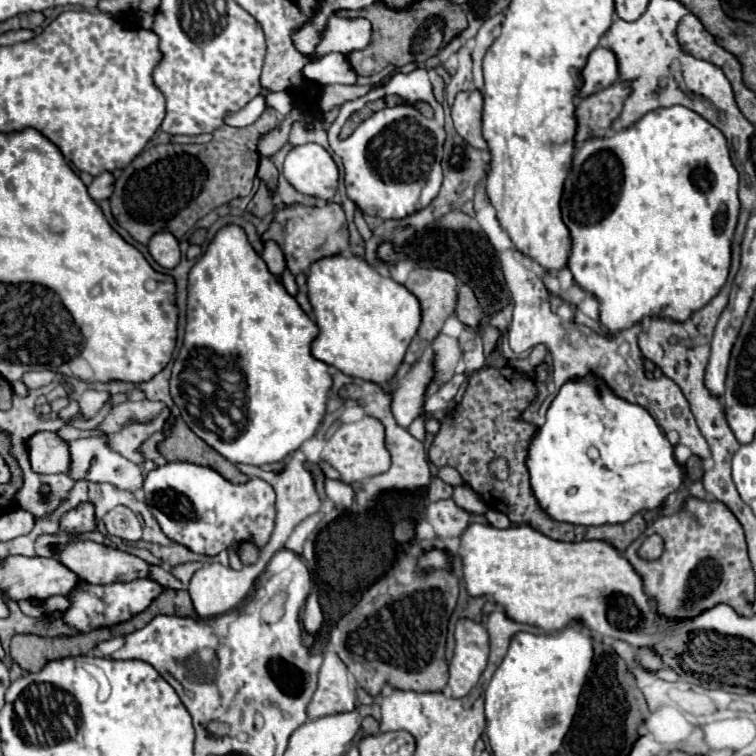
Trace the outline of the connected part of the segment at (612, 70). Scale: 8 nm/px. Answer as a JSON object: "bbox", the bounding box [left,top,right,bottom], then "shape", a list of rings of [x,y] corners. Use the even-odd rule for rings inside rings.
{"bbox":[580,47,618,97],"shape":[[[596,47],[582,69],[582,89],[580,97],[592,95],[592,91],[602,91],[604,87],[610,87],[618,79],[618,65],[616,57],[606,47]]]}

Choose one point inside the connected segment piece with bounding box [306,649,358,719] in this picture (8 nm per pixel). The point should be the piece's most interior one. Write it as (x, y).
(335, 693)

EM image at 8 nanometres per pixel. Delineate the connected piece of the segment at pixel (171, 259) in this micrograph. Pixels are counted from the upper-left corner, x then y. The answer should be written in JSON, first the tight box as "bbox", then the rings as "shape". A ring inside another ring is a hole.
{"bbox":[148,231,180,269],"shape":[[[162,231],[162,233],[156,233],[150,243],[148,243],[148,249],[150,249],[150,255],[154,257],[156,263],[160,263],[162,267],[166,269],[172,269],[178,265],[180,261],[180,247],[178,247],[178,241],[172,233],[168,231]]]}

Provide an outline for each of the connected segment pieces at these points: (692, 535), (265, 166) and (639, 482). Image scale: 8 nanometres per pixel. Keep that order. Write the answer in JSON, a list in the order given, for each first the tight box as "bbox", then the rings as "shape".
[{"bbox":[630,499,754,617],"shape":[[[688,499],[680,513],[658,517],[646,531],[646,535],[652,533],[658,533],[664,539],[662,557],[656,561],[644,561],[636,555],[630,563],[644,579],[644,591],[656,599],[660,613],[668,617],[694,617],[722,601],[732,605],[740,615],[754,613],[754,571],[746,553],[742,525],[728,507],[722,503]]]},{"bbox":[258,157,278,189],"shape":[[[262,157],[262,159],[260,159],[258,177],[260,177],[262,181],[266,181],[272,189],[276,187],[276,181],[278,181],[278,169],[276,169],[276,165],[272,163],[270,157]]]},{"bbox":[526,375,686,525],"shape":[[[594,375],[580,381],[568,381],[546,413],[544,427],[538,429],[526,459],[530,471],[532,491],[540,507],[556,521],[574,525],[606,525],[624,523],[644,509],[660,507],[670,493],[676,493],[684,479],[686,469],[676,461],[672,443],[664,437],[658,423],[650,413],[634,403],[618,399]]]}]

